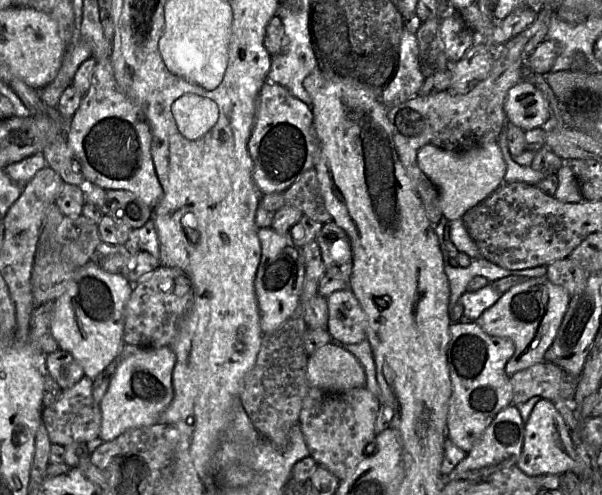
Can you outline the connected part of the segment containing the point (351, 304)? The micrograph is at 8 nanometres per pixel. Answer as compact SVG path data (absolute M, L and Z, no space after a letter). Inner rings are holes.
M349 289L333 292L327 298L327 331L332 342L338 344L356 344L367 339L367 318Z

